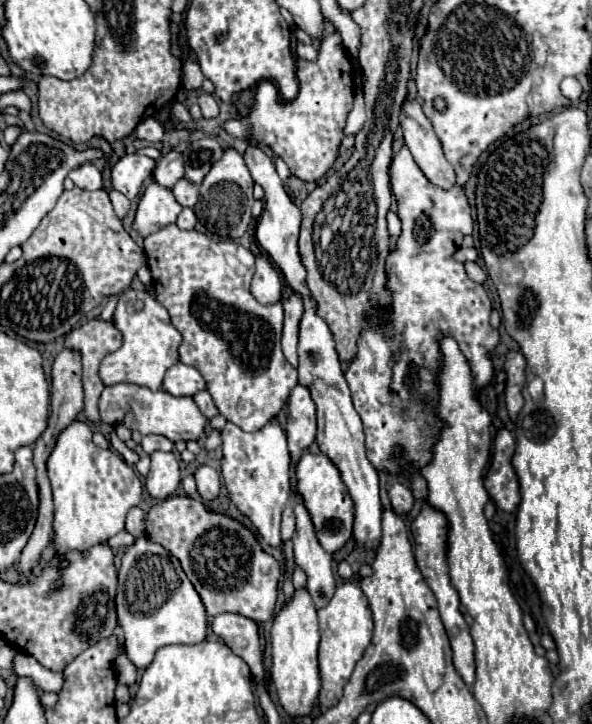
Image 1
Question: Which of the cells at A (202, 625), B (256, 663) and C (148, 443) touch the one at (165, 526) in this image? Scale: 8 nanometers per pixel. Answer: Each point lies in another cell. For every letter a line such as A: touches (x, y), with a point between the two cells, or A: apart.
A: touches (182, 570)
B: touches (239, 614)
C: apart

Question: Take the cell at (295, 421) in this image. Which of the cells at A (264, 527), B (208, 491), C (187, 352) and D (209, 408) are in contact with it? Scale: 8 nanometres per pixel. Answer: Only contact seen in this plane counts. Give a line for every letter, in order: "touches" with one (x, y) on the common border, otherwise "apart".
A: touches (291, 459)
B: apart
C: touches (290, 394)
D: apart

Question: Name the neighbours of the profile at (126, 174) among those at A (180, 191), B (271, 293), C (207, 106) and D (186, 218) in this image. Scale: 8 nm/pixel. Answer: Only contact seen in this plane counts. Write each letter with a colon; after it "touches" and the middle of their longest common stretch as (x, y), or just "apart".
A: apart
B: apart
C: apart
D: apart

